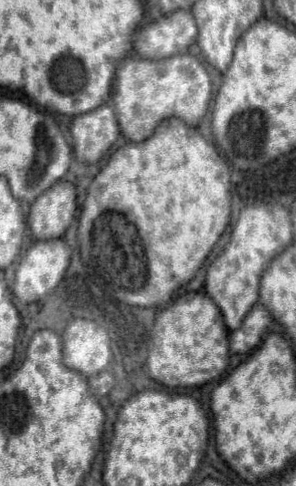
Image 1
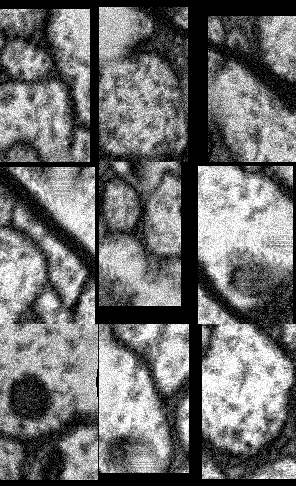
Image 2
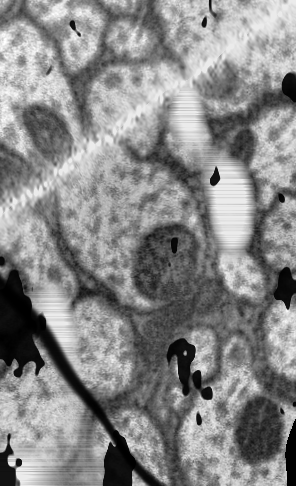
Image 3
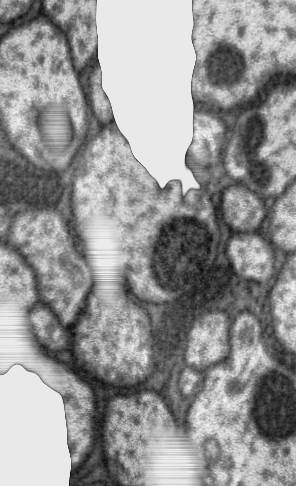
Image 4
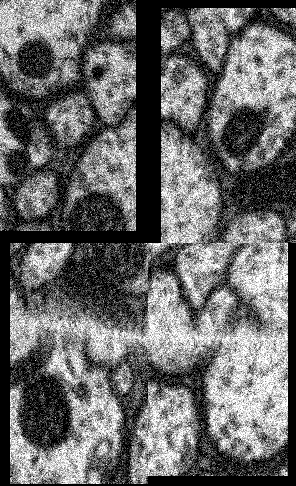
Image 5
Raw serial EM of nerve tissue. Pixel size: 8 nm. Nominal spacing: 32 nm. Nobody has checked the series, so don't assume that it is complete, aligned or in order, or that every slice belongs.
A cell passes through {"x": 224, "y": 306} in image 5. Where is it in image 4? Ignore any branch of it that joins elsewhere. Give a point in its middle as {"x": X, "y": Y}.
{"x": 53, "y": 338}

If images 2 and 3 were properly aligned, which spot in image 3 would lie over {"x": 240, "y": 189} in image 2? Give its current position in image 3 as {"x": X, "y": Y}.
{"x": 133, "y": 177}

